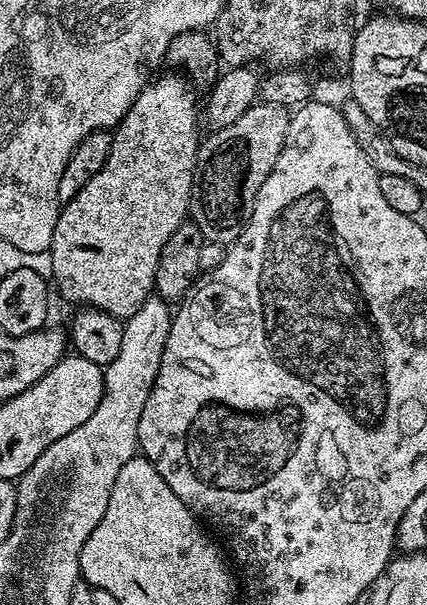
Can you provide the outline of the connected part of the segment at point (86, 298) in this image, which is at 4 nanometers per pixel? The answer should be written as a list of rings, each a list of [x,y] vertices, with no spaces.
[[[172,74],[166,75],[165,78],[159,78],[149,81],[148,85],[144,87],[144,91],[134,100],[134,104],[128,109],[119,126],[115,127],[110,144],[110,156],[106,160],[106,164],[102,164],[102,168],[97,174],[90,176],[90,180],[86,183],[86,188],[82,188],[82,192],[78,192],[69,202],[61,205],[58,224],[54,224],[54,240],[51,249],[54,286],[56,282],[61,296],[68,302],[77,302],[75,304],[77,307],[101,310],[121,320],[132,318],[134,312],[138,312],[138,308],[142,308],[142,304],[148,298],[153,297],[155,273],[158,271],[159,256],[162,253],[163,245],[166,244],[171,233],[189,217],[188,197],[192,194],[192,176],[196,173],[196,153],[200,151],[202,141],[202,133],[200,134],[202,118],[198,113],[198,102],[196,106],[196,98],[192,95],[193,87],[183,77],[180,77],[181,79],[175,78]]]

